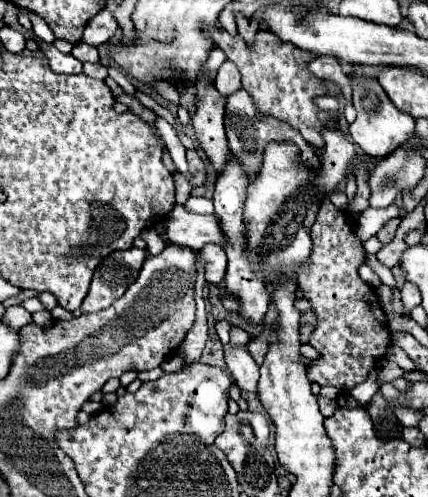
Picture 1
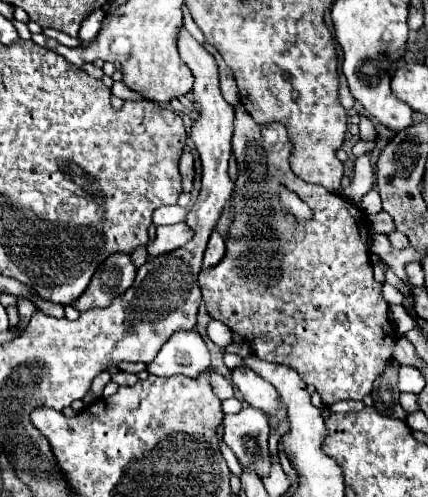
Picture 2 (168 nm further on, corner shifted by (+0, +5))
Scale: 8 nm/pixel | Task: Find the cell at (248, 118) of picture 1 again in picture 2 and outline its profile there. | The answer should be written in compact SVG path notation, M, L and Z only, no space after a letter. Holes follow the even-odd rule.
M243 105L235 107L235 133L233 133L233 153L237 157L237 169L239 169L239 177L235 181L235 189L233 189L233 197L231 197L231 209L235 209L235 217L233 217L233 225L227 229L227 253L225 257L211 269L203 269L199 273L199 287L203 291L203 301L207 307L207 313L211 315L211 319L217 319L221 323L225 323L233 333L241 335L241 339L249 345L249 349L265 359L265 361L275 361L275 363L285 363L291 365L301 379L307 385L313 385L317 389L317 393L321 395L323 405L333 405L337 401L343 399L363 399L365 395L371 393L373 389L373 381L383 373L385 365L391 359L391 349L393 349L393 341L397 339L397 333L389 321L389 307L387 301L383 299L383 283L377 283L373 277L373 263L369 259L369 229L367 229L367 215L359 209L357 205L353 205L351 201L343 199L337 193L331 193L319 185L311 185L305 183L303 179L295 177L295 173L289 167L289 155L291 155L291 143L287 137L287 129L279 123L269 123L265 127L255 125L253 117L245 111ZM279 185L285 185L287 189L291 189L295 195L299 195L307 207L311 209L311 221L295 221L295 217L291 217L291 213L283 213L283 209L279 209Z

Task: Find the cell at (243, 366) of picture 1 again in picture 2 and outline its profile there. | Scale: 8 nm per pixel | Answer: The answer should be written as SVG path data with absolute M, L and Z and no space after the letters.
M245 367L233 371L233 385L237 385L237 389L243 393L243 399L251 407L261 409L269 417L271 435L269 435L268 448L271 455L277 456L279 439L283 437L283 433L289 433L287 409L283 409L279 393L275 393L275 387L271 383L263 381L257 373Z

